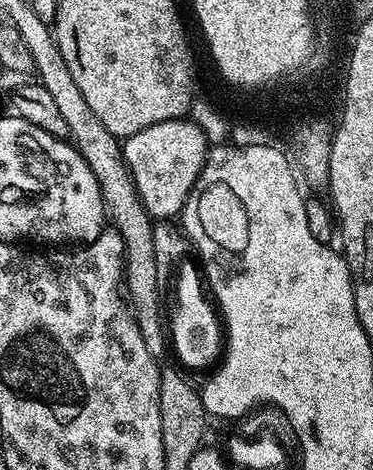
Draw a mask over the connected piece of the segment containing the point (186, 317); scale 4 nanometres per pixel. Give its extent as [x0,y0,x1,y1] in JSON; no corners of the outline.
[168,259,224,370]

